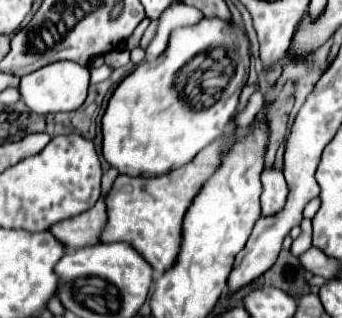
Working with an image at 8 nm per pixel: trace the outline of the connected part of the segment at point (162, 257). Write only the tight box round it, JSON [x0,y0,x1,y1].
[101,121,235,277]

